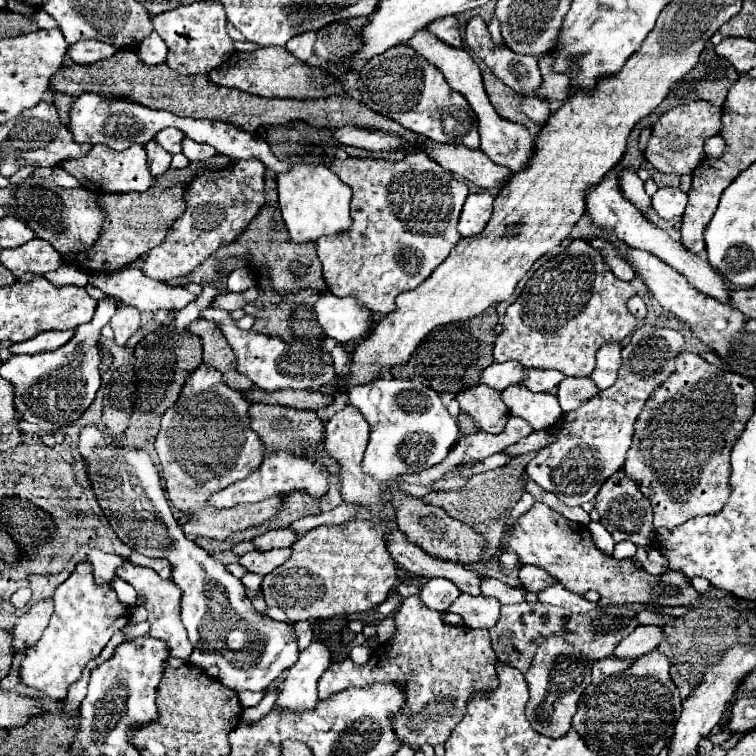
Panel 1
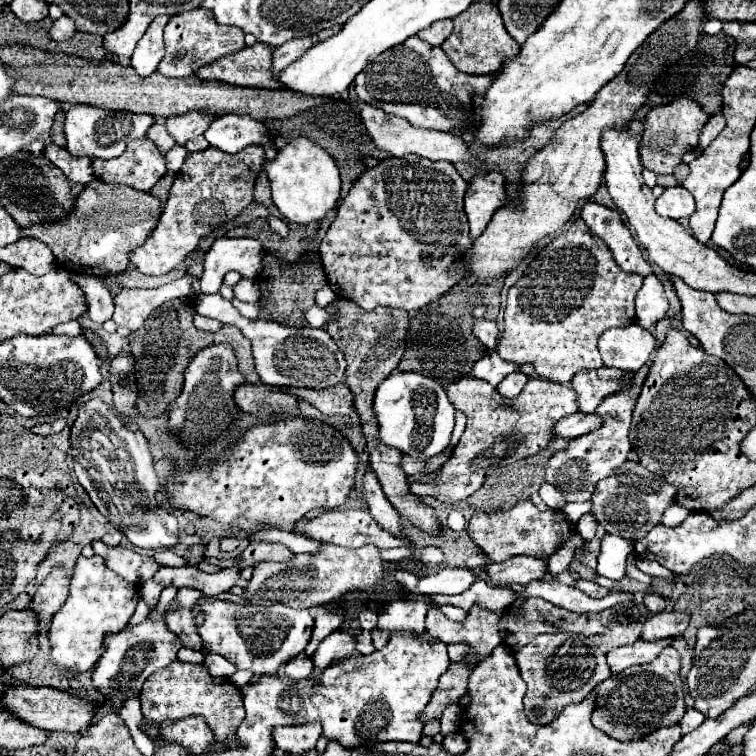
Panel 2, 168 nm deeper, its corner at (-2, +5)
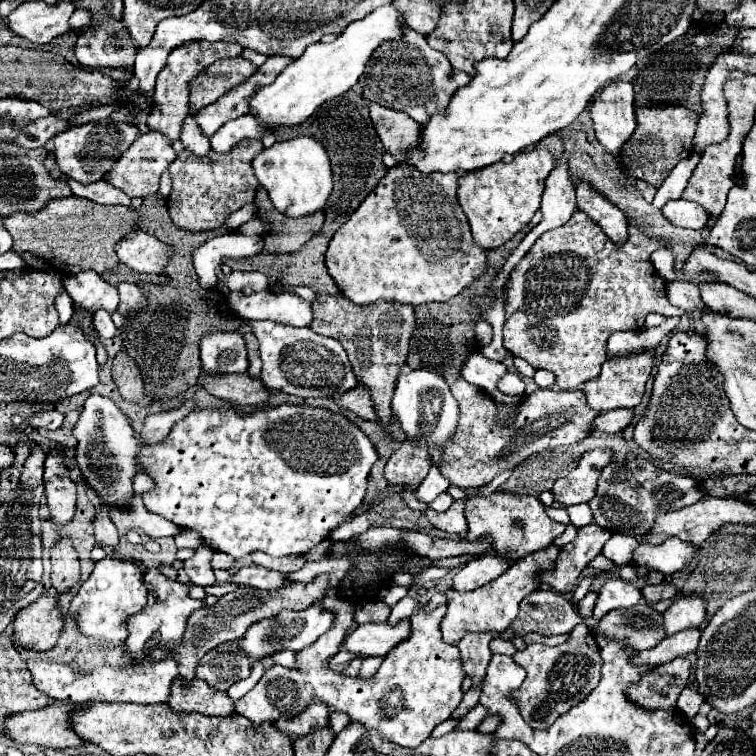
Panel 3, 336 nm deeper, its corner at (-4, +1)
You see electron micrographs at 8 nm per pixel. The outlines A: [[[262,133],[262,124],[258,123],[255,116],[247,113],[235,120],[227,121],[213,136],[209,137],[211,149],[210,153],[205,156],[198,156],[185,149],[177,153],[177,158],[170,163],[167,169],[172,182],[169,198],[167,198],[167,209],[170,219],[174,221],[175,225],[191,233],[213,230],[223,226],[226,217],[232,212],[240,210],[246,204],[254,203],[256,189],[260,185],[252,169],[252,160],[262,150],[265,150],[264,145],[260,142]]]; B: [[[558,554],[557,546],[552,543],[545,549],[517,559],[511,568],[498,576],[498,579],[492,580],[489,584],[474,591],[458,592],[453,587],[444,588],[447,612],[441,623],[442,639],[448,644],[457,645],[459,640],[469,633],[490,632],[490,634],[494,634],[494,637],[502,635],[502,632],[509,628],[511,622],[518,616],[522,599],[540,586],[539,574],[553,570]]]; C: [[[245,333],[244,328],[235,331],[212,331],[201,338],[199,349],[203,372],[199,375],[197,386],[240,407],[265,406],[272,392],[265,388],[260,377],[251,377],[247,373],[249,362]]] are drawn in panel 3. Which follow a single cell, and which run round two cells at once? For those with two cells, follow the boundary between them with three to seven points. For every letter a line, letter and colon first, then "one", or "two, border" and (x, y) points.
A: two, border (259, 139), (244, 137), (225, 153), (211, 149)
B: one
C: two, border (203, 371), (225, 373), (246, 373)

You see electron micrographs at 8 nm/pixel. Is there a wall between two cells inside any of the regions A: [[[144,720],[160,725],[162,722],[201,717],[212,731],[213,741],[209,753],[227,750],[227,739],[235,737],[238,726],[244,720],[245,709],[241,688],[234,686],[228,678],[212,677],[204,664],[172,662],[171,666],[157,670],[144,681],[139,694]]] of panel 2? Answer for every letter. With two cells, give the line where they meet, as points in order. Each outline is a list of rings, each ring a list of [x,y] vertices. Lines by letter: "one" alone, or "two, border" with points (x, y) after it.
A: one

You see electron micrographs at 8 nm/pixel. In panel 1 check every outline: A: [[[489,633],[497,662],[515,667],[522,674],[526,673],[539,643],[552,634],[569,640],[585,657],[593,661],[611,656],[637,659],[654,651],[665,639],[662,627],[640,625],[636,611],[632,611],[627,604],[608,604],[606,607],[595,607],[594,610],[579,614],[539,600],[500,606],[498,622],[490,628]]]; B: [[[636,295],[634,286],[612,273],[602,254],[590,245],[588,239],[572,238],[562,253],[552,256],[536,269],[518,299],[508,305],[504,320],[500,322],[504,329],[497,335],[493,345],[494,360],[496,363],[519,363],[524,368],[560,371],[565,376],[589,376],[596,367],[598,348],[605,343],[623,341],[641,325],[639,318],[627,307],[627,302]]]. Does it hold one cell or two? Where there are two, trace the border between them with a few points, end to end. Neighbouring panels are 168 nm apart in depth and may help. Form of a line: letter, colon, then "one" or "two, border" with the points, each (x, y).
A: two, border (640, 625), (632, 630), (614, 648), (613, 655)
B: one

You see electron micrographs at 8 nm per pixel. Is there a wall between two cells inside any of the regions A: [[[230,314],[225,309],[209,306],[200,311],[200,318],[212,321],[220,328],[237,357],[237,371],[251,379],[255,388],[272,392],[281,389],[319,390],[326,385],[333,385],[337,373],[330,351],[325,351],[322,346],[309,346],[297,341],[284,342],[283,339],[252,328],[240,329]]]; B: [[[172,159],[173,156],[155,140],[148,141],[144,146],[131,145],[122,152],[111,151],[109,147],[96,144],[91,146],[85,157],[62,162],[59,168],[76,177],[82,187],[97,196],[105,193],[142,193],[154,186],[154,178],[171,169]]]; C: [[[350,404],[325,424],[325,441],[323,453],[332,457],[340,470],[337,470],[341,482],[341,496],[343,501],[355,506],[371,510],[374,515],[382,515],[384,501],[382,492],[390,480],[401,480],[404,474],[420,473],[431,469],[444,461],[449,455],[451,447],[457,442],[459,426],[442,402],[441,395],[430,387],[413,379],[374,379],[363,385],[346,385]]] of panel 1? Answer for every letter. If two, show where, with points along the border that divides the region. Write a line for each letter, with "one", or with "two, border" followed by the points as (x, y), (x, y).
A: one
B: two, border (143, 146), (146, 153), (147, 167), (153, 178)
C: two, border (350, 404), (359, 410), (368, 426), (368, 441), (361, 468), (383, 487)

